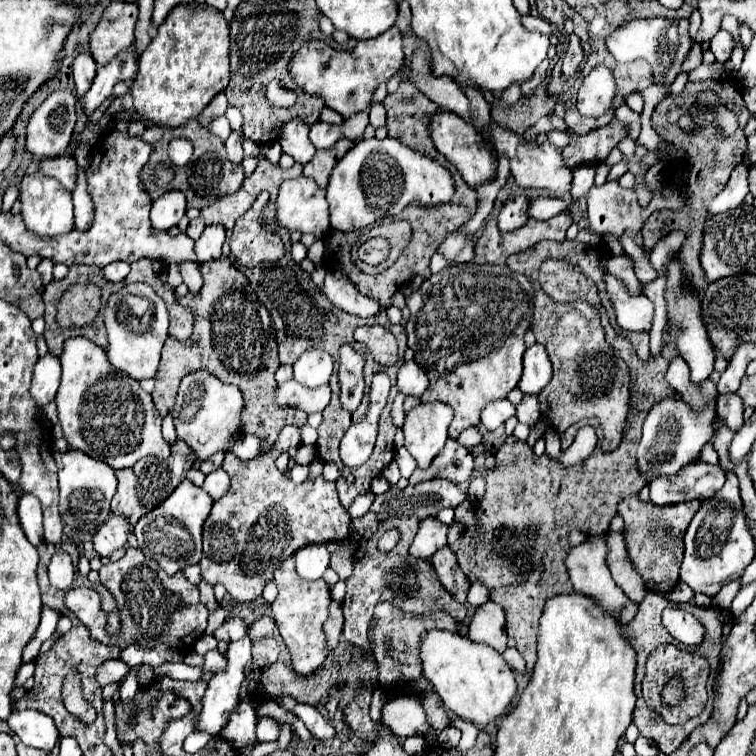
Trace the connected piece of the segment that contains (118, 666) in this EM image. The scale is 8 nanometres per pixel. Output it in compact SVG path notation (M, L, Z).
M115 659L115 661L105 661L103 665L97 667L97 673L95 673L95 679L101 687L113 683L113 681L121 681L125 675L127 675L129 667L121 661L121 659Z

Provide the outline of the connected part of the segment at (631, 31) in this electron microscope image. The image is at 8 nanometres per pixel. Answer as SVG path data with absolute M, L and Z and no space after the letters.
M651 19L647 25L641 25L641 21L629 21L611 33L611 37L607 37L607 49L619 63L629 63L635 59L649 61L653 67L655 83L673 83L689 47L691 37L687 19Z

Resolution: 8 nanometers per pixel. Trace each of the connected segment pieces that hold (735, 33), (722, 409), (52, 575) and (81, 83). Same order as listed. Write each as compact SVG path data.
M727 15L723 18L721 28L725 30L729 30L730 34L735 39L735 42L738 42L740 40L739 37L739 23L737 19L731 15Z
M736 393L719 395L716 403L717 414L733 432L738 431L744 424L745 407L742 399Z
M51 559L49 563L49 581L61 591L69 591L73 583L73 563L71 559Z
M81 53L73 61L73 79L75 79L75 87L77 87L79 95L83 95L91 87L95 73L97 73L97 63L89 53Z

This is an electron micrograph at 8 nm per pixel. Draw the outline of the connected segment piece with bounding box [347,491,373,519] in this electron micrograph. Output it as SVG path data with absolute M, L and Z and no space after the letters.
M369 491L369 493L365 493L363 497L357 497L357 499L351 503L351 507L347 509L347 513L351 515L351 519L363 517L363 515L369 511L371 501L373 501L373 493L371 493L371 491Z

